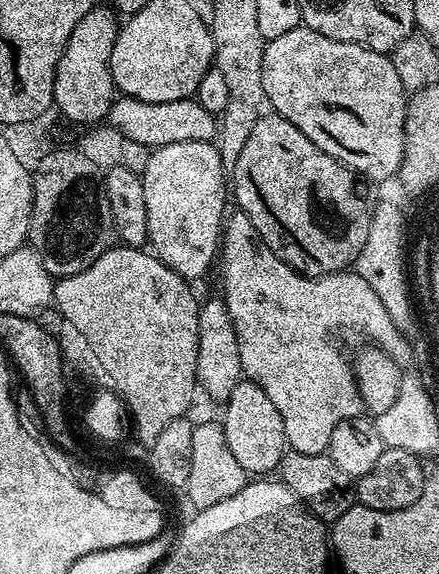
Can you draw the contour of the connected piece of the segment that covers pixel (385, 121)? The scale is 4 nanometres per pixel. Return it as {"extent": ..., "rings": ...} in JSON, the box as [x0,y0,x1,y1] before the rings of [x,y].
{"extent":[261,24,409,184],"rings":[[[301,24],[286,32],[286,36],[278,36],[266,43],[261,66],[269,107],[290,120],[290,124],[294,124],[294,128],[302,131],[322,152],[349,166],[361,179],[372,184],[399,175],[404,159],[404,117],[409,95],[402,80],[398,80],[398,72],[394,72],[394,64],[387,53],[358,42],[330,40],[330,36],[322,36],[322,32]]]}

